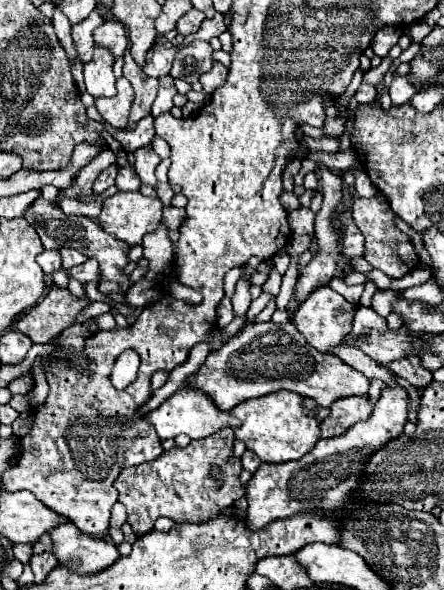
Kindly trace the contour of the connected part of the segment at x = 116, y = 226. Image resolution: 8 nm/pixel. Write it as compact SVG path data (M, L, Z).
M114 193L104 199L98 223L116 239L136 245L142 237L158 227L162 221L162 201L158 197L144 197L142 193Z

